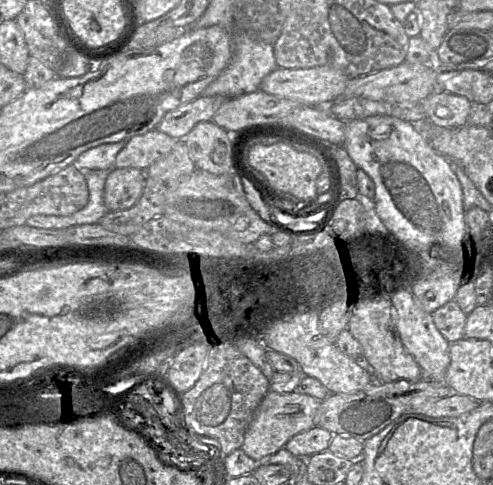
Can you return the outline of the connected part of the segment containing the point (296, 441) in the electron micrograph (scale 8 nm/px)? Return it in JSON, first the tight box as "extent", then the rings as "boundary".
{"extent":[285,426,333,459],"boundary":[[[319,426],[293,436],[285,448],[298,458],[308,459],[311,455],[328,449],[333,434]]]}

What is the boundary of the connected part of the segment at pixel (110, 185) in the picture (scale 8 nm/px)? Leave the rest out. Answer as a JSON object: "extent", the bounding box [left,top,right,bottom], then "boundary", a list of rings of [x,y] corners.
{"extent":[104,168,145,211],"boundary":[[[112,168],[104,186],[104,202],[109,211],[131,208],[145,187],[145,171],[138,168]]]}

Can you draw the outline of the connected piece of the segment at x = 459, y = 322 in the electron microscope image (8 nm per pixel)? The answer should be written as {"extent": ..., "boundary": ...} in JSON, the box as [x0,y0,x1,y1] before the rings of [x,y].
{"extent":[432,299,467,343],"boundary":[[[454,299],[432,313],[437,329],[449,343],[465,338],[467,316]]]}

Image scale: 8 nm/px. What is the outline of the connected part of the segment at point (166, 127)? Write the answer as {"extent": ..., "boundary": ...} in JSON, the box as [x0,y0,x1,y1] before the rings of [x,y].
{"extent":[156,95,230,140],"boundary":[[[220,95],[199,96],[168,112],[156,129],[177,140],[184,140],[195,125],[211,121],[215,112],[227,99],[230,98]]]}

